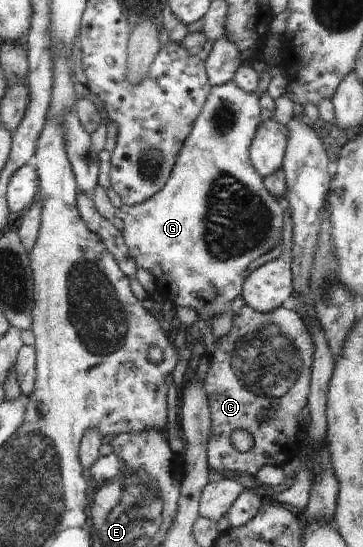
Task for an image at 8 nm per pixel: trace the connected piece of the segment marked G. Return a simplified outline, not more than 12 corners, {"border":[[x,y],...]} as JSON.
{"border":[[212,86],[168,182],[111,223],[211,327],[282,242],[255,93]]}

